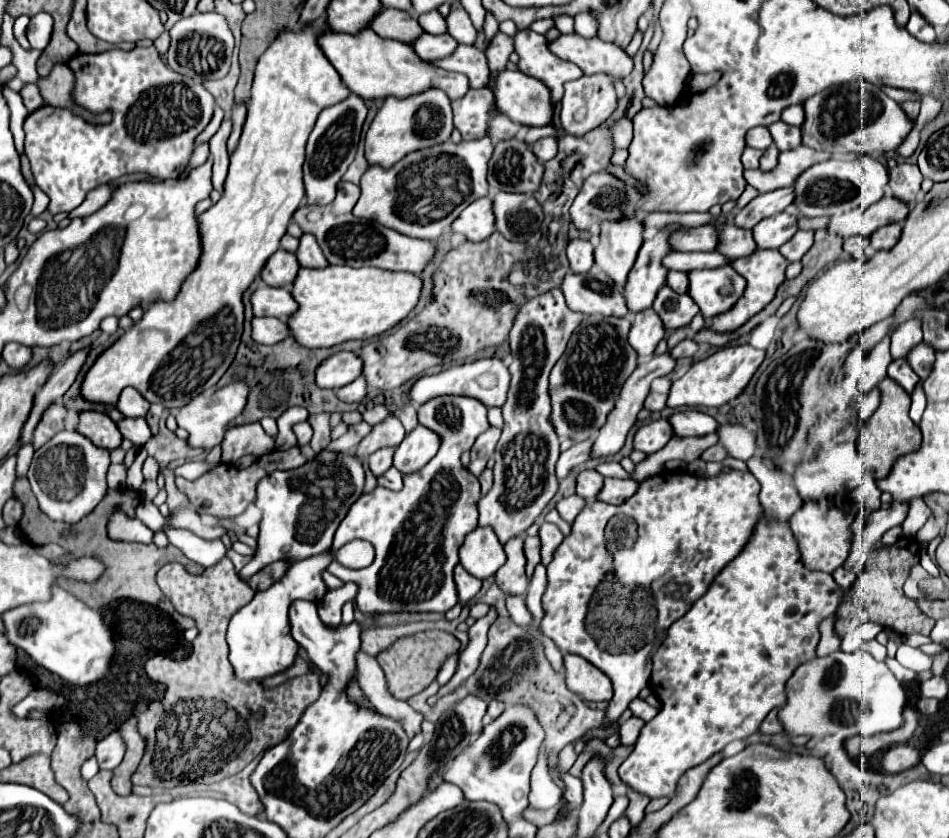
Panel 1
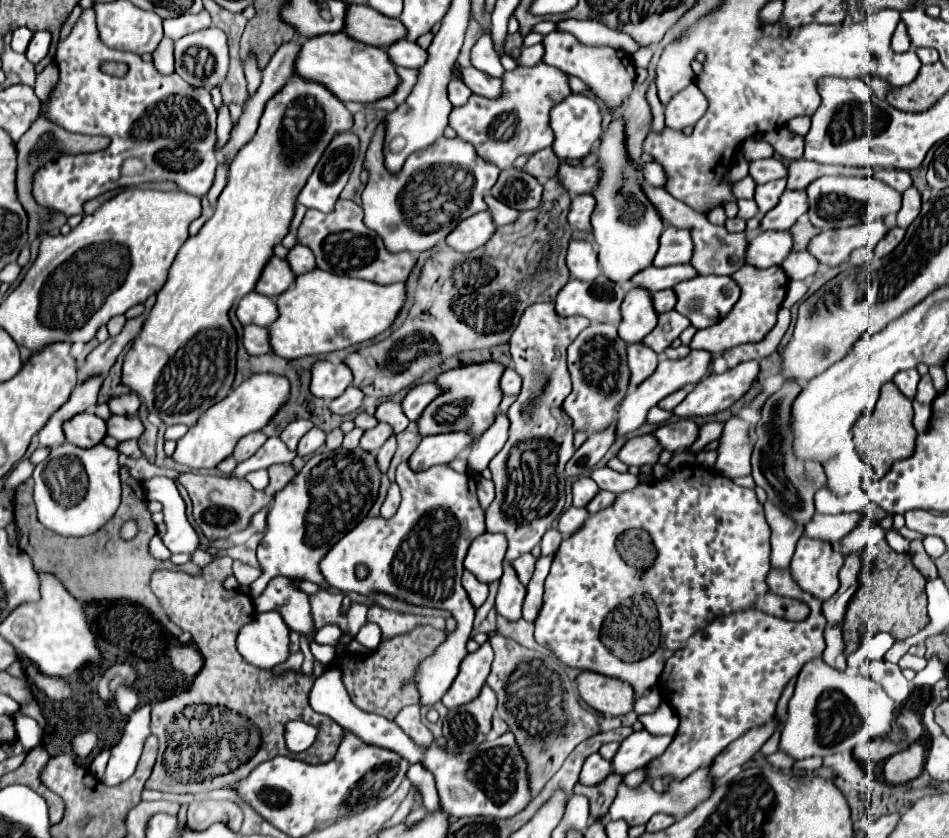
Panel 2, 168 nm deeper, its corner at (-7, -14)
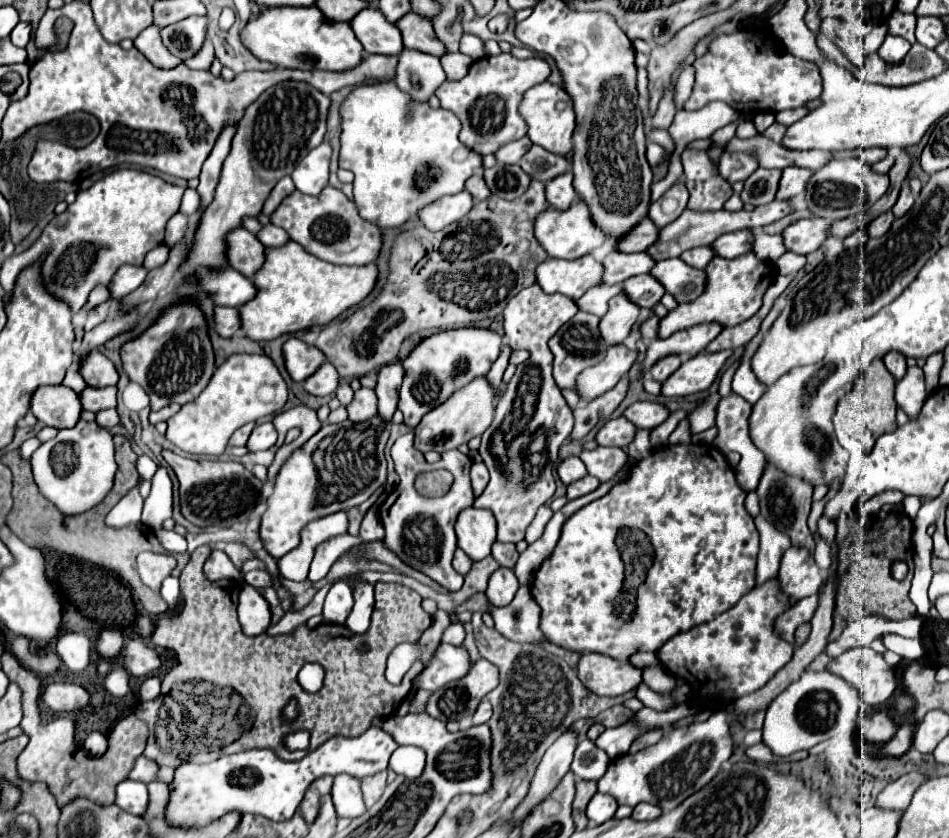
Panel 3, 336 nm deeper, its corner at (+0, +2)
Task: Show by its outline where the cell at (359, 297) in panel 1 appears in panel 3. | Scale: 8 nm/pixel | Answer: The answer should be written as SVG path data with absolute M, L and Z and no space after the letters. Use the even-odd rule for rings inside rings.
M289 240L279 248L265 248L265 262L255 272L253 284L257 294L239 308L241 330L247 338L263 342L279 338L287 332L297 332L311 326L325 326L343 310L359 304L373 290L377 266L335 266L313 258L301 244Z

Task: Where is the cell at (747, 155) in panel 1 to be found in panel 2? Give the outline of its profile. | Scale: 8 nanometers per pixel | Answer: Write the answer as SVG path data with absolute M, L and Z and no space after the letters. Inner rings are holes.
M778 158L754 160L754 162L750 162L750 176L754 178L756 184L766 184L770 180L784 178L786 176L786 166Z

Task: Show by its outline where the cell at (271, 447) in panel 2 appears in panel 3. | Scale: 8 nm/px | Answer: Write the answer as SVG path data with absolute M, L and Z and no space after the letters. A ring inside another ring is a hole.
M267 422L267 424L255 426L255 430L253 430L247 446L249 446L251 452L257 452L257 450L271 448L275 442L277 442L277 430L275 430L275 426L271 422Z

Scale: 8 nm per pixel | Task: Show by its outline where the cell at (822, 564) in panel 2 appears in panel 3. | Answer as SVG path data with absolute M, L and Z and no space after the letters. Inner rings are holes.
M791 546L789 552L785 552L785 560L781 560L777 580L779 590L787 596L789 606L793 606L801 598L815 594L823 582L823 576L811 552L805 552L805 548Z

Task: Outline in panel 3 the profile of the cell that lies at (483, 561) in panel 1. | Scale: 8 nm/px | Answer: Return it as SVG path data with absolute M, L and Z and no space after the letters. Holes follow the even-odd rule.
M465 508L455 522L455 534L457 534L457 546L473 560L483 560L491 554L491 544L495 542L495 520L493 512L481 510L481 508Z

